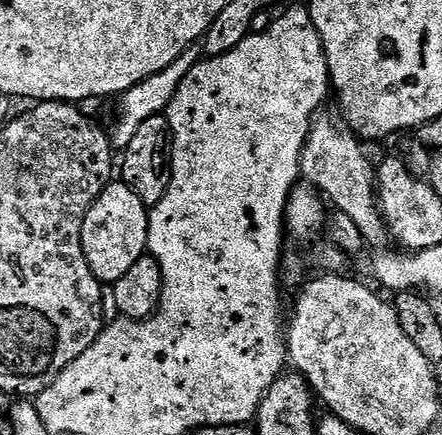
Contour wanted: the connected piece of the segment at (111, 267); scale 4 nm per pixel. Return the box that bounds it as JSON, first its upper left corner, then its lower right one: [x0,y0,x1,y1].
[81,181,149,285]

